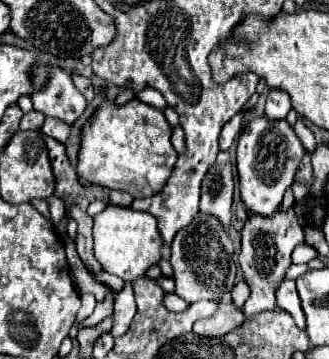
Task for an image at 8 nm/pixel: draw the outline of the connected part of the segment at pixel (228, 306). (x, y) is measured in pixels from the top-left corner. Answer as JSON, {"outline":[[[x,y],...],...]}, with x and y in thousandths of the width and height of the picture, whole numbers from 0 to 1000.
{"outline":[[[672,838],[653,877],[599,894],[587,905],[587,922],[617,939],[666,939],[666,933],[684,933],[684,928],[708,922],[714,911],[726,911],[733,894],[745,894],[739,866],[720,861],[708,844]]]}

